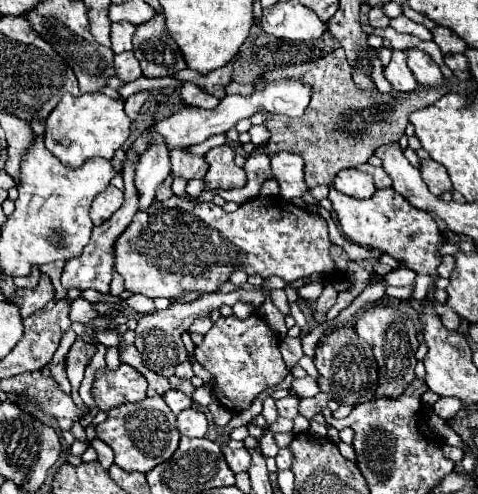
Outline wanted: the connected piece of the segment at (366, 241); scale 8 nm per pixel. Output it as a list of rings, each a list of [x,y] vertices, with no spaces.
[[[392,187],[378,189],[370,199],[354,199],[344,193],[338,193],[336,189],[332,189],[328,197],[334,205],[342,233],[350,241],[394,257],[398,263],[404,263],[404,267],[412,269],[416,275],[430,275],[434,281],[438,279],[438,265],[442,261],[442,253],[438,247],[444,243],[444,239],[430,213],[406,205],[406,201],[398,197]]]

